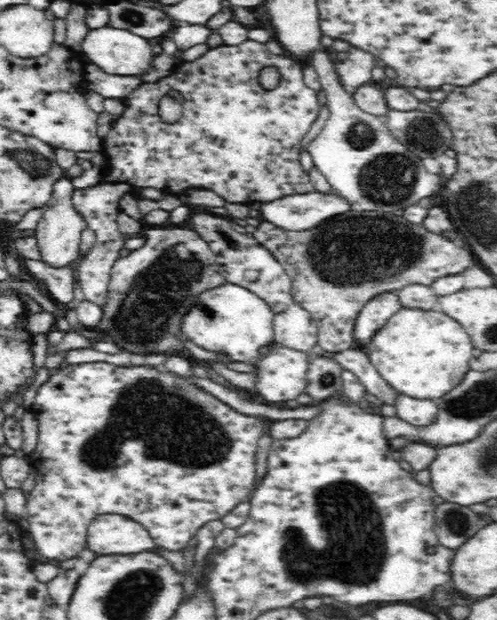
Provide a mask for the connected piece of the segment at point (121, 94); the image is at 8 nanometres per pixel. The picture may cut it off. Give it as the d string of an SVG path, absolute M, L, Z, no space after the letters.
M85 63L84 68L88 90L101 94L103 98L116 98L125 101L127 96L142 83L139 78L106 74L100 71L95 64Z

